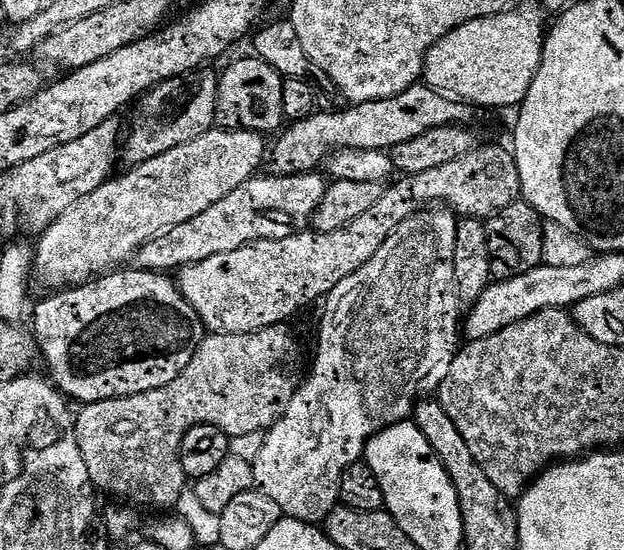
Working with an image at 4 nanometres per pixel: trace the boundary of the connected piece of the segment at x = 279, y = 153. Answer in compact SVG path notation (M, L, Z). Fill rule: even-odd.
M424 82L412 84L403 94L391 98L353 104L336 112L318 111L311 118L286 127L276 137L277 145L271 148L272 171L278 176L317 172L320 164L322 167L327 157L339 148L392 150L399 142L411 142L411 138L419 138L419 134L427 134L427 130L462 123L468 112L471 112L470 105L436 92Z

